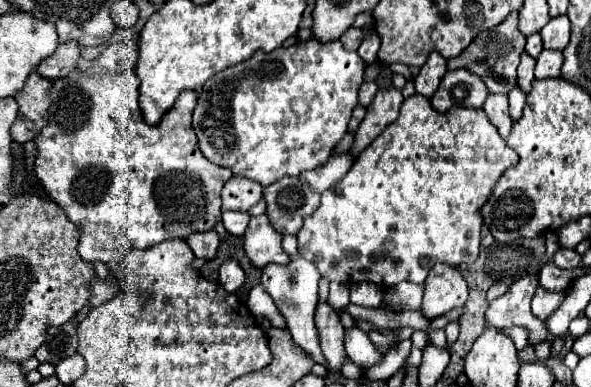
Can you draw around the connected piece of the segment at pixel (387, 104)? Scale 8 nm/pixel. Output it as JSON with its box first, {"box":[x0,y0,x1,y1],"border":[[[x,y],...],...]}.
{"box":[351,86,403,156],"border":[[[395,86],[379,88],[375,100],[367,106],[367,116],[363,118],[363,124],[355,132],[355,142],[351,146],[353,154],[357,156],[365,146],[369,146],[385,126],[389,126],[399,116],[399,108],[403,102],[403,94]]]}

